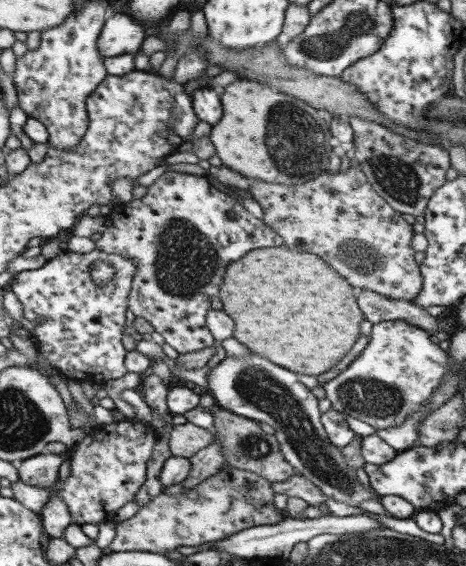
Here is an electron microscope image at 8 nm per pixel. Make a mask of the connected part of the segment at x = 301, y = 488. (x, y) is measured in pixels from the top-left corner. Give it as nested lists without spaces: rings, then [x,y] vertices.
[[[293,473],[287,480],[271,483],[272,494],[284,494],[287,497],[300,498],[310,507],[325,503],[326,497],[319,492],[308,478],[301,473]]]

